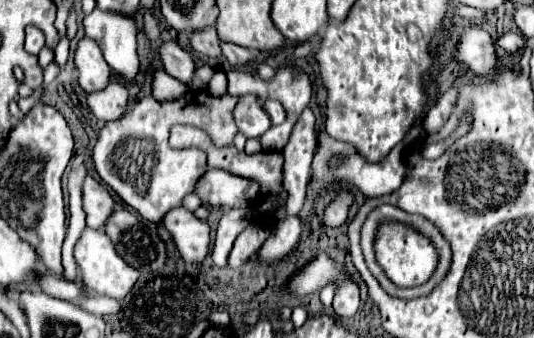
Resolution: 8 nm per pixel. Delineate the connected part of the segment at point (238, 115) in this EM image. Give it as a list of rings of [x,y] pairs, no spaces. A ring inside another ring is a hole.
[[[247,94],[241,96],[237,108],[235,108],[235,120],[239,124],[239,130],[247,138],[261,138],[269,128],[269,116],[259,102],[259,98]]]

